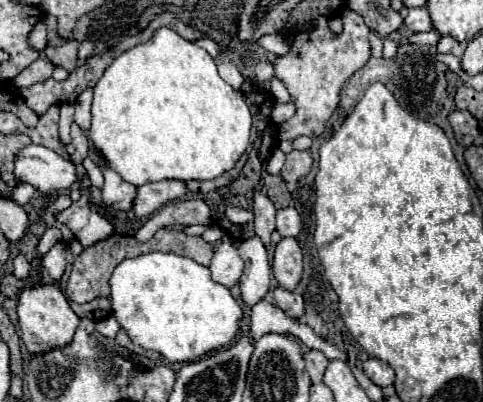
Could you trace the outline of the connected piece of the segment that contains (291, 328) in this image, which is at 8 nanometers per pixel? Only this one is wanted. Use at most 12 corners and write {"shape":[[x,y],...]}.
{"shape":[[260,300],[252,308],[254,340],[270,332],[292,334],[330,360],[342,354],[308,324]]}

